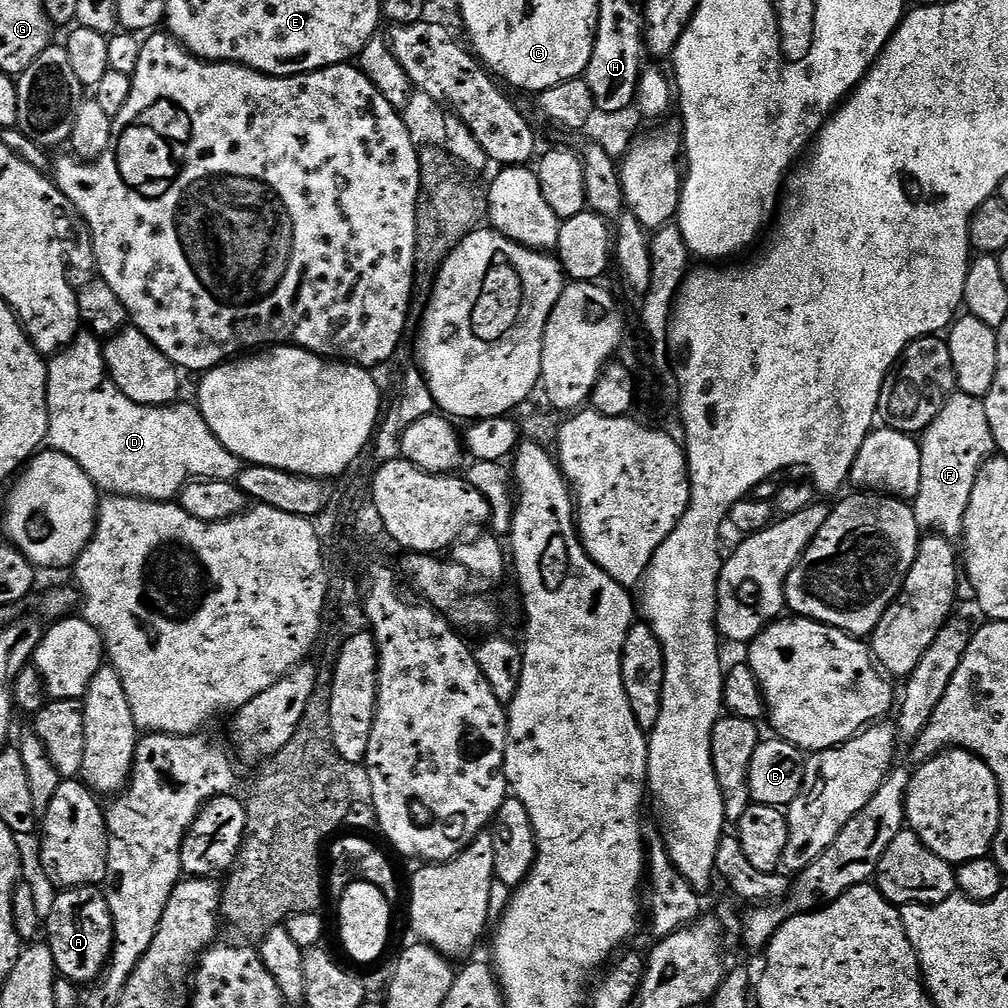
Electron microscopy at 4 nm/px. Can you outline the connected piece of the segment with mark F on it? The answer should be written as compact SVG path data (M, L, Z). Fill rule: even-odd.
M964 396L964 408L949 406L930 427L922 433L919 441L922 454L921 485L919 494L912 502L915 521L925 531L937 532L949 538L963 533L966 507L973 493L977 474L986 458L994 452L992 431L986 414L978 407L977 397Z

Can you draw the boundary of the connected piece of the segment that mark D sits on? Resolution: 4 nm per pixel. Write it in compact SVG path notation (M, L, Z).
M84 330L81 331L75 338L73 338L71 344L68 347L63 348L61 352L55 353L47 361L48 366L48 438L46 441L47 447L51 449L53 452L61 452L62 454L66 454L66 458L74 458L74 462L78 462L78 466L82 466L82 470L86 473L87 476L90 477L93 484L96 485L97 489L101 493L111 494L113 496L133 496L134 498L138 498L139 500L163 500L165 502L172 502L177 499L180 495L180 491L183 490L184 485L195 481L197 478L200 480L230 480L235 481L236 475L240 473L242 462L235 456L233 452L230 450L226 450L226 446L222 446L222 442L218 442L218 438L214 434L214 430L210 430L210 426L206 422L206 418L200 413L199 407L195 403L192 404L184 404L185 402L177 402L174 404L166 404L162 408L151 408L150 406L146 406L145 404L139 404L138 402L130 402L130 398L126 398L126 394L122 394L122 390L118 390L118 386L115 382L113 382L108 376L108 367L106 366L106 362L104 361L104 350L101 344L101 341L97 339L97 337L93 336L91 332Z

